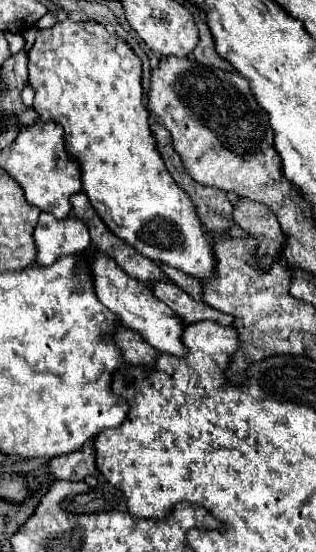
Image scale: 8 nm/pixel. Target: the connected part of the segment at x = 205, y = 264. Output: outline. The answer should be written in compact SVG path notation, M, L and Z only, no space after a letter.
M66 18L52 28L38 30L28 58L28 82L36 92L32 108L40 120L62 124L66 152L82 170L82 190L108 230L154 262L168 264L196 278L210 278L214 270L212 242L202 232L202 222L198 220L188 194L172 180L156 150L148 126L148 110L142 104L142 62L132 48L120 36L110 34L92 20L74 22Z

